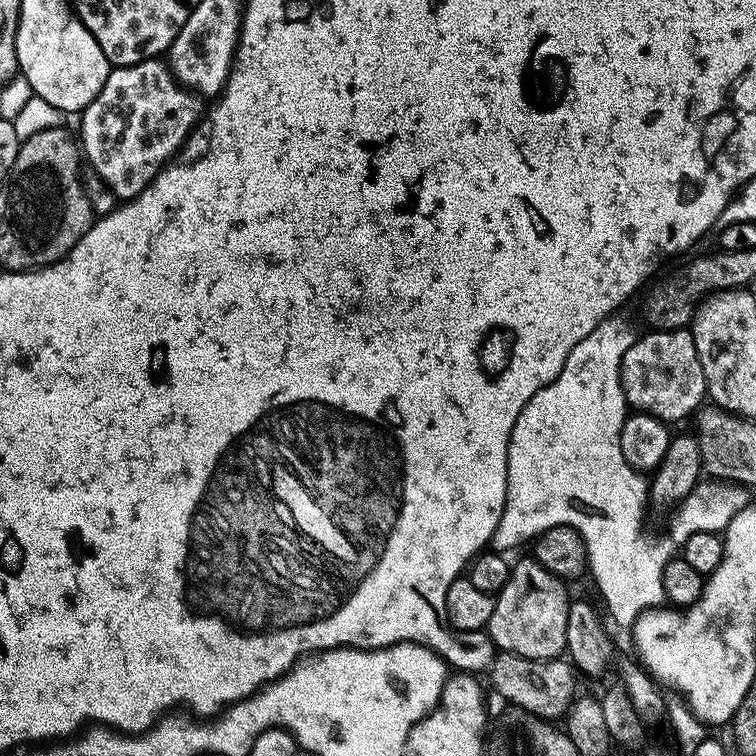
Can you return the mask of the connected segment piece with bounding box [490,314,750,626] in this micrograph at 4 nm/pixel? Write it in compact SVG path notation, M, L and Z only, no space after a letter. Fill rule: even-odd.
M613 314L607 320L594 330L590 330L590 334L586 334L586 338L582 338L582 342L578 342L578 346L574 346L574 350L570 350L570 358L566 358L566 366L562 366L562 374L558 374L558 378L554 378L554 382L550 382L550 386L546 386L542 390L538 390L538 394L534 394L534 398L530 398L530 402L526 402L526 406L522 406L522 414L518 414L518 422L514 422L514 430L510 434L510 446L508 447L508 489L506 490L506 506L502 518L496 527L496 533L492 536L490 544L493 549L505 550L504 548L516 548L519 544L527 545L529 542L535 541L536 537L542 535L546 530L557 528L559 524L564 524L567 528L573 528L582 538L584 548L588 551L588 560L590 561L590 572L592 568L592 576L596 579L596 586L601 591L600 594L604 598L604 604L608 607L608 612L612 615L612 620L616 624L625 624L631 626L635 624L636 617L641 612L656 610L665 603L664 586L662 576L664 568L668 565L668 561L673 559L675 550L678 546L684 545L686 540L692 534L699 532L718 532L723 533L728 523L743 510L749 507L750 495L747 487L731 482L725 482L719 478L708 478L697 484L696 489L689 493L679 501L680 509L676 512L676 517L672 520L672 536L655 536L652 532L644 529L644 503L650 499L650 488L644 480L641 473L634 467L630 466L630 462L626 460L626 454L622 454L622 426L630 415L630 405L627 398L624 397L624 378L622 369L624 366L624 355L630 350L632 343L638 339L638 332L635 332L626 321L620 317L620 314Z

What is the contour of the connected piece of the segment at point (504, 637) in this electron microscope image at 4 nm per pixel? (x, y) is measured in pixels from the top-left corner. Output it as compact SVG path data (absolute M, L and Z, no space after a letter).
M535 558L527 559L511 565L506 586L502 586L502 590L495 593L494 614L490 614L486 631L492 643L501 652L531 660L558 660L566 652L566 618L570 595L568 596L567 590L564 589L565 581L561 577L546 570Z

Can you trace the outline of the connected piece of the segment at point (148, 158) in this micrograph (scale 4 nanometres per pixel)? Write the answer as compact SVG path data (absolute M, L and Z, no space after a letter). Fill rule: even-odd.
M159 59L143 60L140 64L125 68L113 67L98 98L94 98L94 102L90 102L90 106L79 117L78 140L87 163L88 160L92 163L91 171L101 176L106 186L110 186L112 193L121 201L133 200L135 196L142 194L142 190L146 190L146 186L150 186L153 178L183 148L202 119L206 108L203 103L205 101L191 88L179 83L167 63Z

